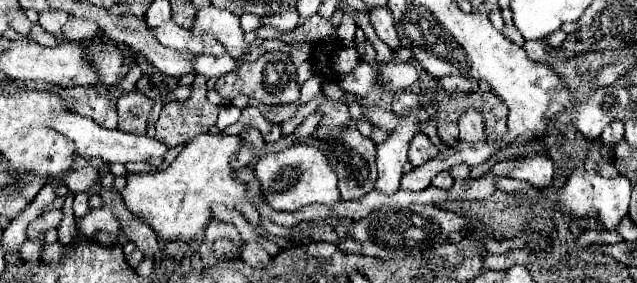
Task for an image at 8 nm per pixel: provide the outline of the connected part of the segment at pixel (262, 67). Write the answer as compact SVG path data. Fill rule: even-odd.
M266 52L256 62L246 62L236 72L220 76L214 90L226 102L232 102L236 92L238 94L244 92L246 96L260 100L262 104L268 104L268 106L272 106L272 104L292 104L300 98L300 88L298 88L298 82L296 82L296 66L282 52Z

